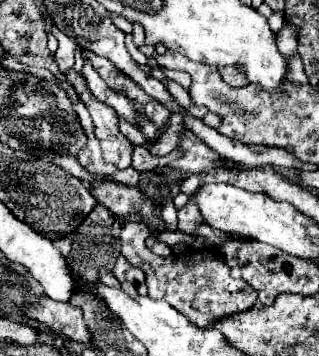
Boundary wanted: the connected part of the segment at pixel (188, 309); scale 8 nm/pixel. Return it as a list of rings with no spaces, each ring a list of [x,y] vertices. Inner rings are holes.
[[[136,221],[136,223],[122,225],[120,253],[134,267],[144,271],[148,297],[168,301],[176,311],[186,315],[188,321],[196,323],[198,327],[212,325],[214,321],[218,321],[226,315],[242,313],[256,305],[256,301],[258,301],[256,291],[252,291],[252,287],[244,279],[234,279],[230,275],[230,267],[224,263],[224,259],[220,257],[218,251],[214,251],[214,249],[186,249],[182,253],[174,253],[168,259],[162,259],[146,247],[146,239],[148,239],[148,227],[144,227],[144,223]]]

